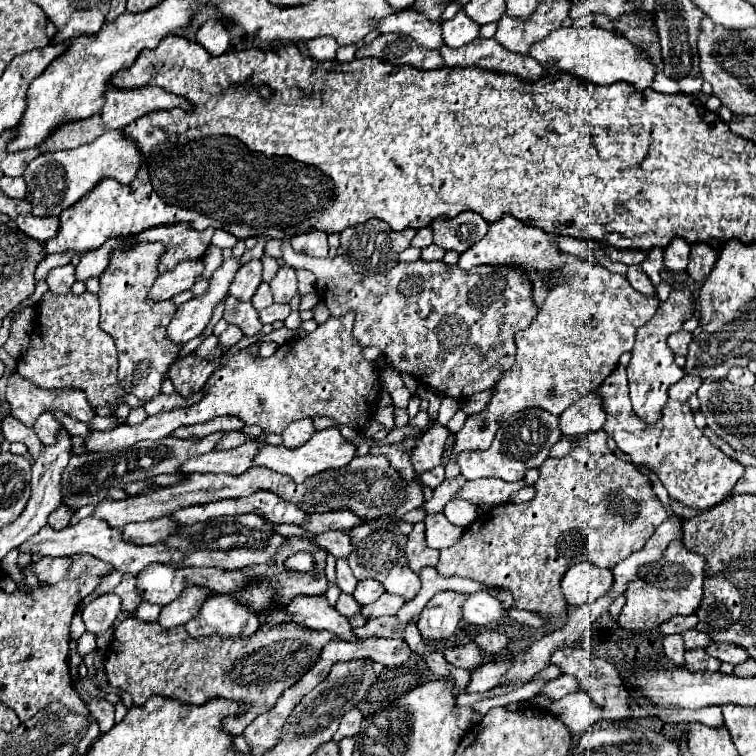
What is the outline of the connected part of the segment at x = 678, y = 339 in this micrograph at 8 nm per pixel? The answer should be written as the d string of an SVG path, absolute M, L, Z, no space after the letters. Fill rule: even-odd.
M676 331L668 337L668 345L676 355L686 355L688 353L688 343L692 341L692 335L688 331Z

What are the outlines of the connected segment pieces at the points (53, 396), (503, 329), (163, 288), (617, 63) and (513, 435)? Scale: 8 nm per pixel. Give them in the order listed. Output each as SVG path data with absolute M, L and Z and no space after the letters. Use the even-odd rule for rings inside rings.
M14 375L14 377L8 377L8 387L6 387L6 401L10 403L10 409L12 409L12 415L16 419L20 419L24 425L32 427L34 421L38 419L38 415L42 411L52 411L52 409L58 409L58 411L64 411L66 415L70 415L72 419L78 419L82 423L88 423L92 417L94 417L94 409L92 405L86 401L86 393L80 391L80 389L40 389L40 387L34 387L34 383L28 383L24 377L20 375Z
M282 241L280 251L286 265L304 267L316 275L318 295L322 295L322 301L330 309L332 317L346 315L348 311L356 313L352 335L360 345L378 347L396 371L406 371L422 385L456 401L464 401L474 393L492 389L494 383L502 379L506 369L514 365L514 335L530 327L534 315L538 313L538 305L532 299L530 277L520 267L480 265L464 271L458 265L446 265L442 261L426 263L420 259L414 263L398 263L386 273L366 277L352 271L352 265L346 263L342 255L332 259L314 259L296 253L288 241Z
M200 259L178 263L178 267L174 267L172 271L166 271L164 275L160 275L154 281L154 285L150 289L150 299L166 301L180 291L190 289L196 281L196 275L200 275L202 269L204 269L204 265Z
M560 27L552 31L546 39L534 43L528 55L538 59L538 63L542 63L546 71L564 71L598 85L628 81L636 89L646 89L650 87L654 79L654 63L648 61L646 51L640 51L636 45L628 43L624 37L604 31L600 27L586 27L586 29Z
M532 407L526 411L518 411L502 423L496 433L496 439L490 449L486 451L462 451L458 455L460 471L466 479L480 479L480 477L498 477L504 481L518 481L524 477L524 469L540 467L548 457L548 451L554 443L562 439L562 431L558 429L558 415L550 415L540 407Z

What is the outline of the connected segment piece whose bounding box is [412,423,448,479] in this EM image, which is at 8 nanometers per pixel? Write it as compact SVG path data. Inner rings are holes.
M432 425L418 441L418 447L412 451L412 465L416 471L416 479L434 467L440 465L442 453L444 453L444 443L448 437L448 429L442 425Z

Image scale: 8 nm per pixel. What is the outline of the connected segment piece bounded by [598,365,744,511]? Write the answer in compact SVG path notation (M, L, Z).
M618 365L616 371L604 379L598 393L604 397L604 409L606 409L606 423L604 431L616 441L618 449L628 453L632 461L644 467L650 467L666 491L670 493L670 499L678 501L684 507L690 509L710 509L724 501L730 491L734 489L736 481L744 475L744 465L724 455L716 445L708 441L708 437L694 425L692 411L686 403L668 401L662 409L662 419L656 425L642 423L630 405L628 399L628 379L626 379L626 367Z

